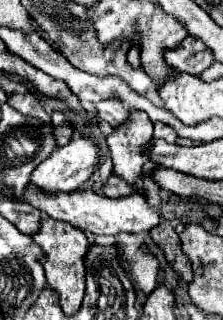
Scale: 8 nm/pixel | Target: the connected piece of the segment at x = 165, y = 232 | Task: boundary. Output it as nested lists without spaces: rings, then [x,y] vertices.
[[[161,219],[159,227],[151,229],[151,237],[153,241],[163,249],[167,261],[171,264],[178,275],[187,283],[193,280],[193,269],[189,257],[184,254],[181,249],[181,241],[179,235],[175,233],[175,229],[171,227],[169,221]]]

